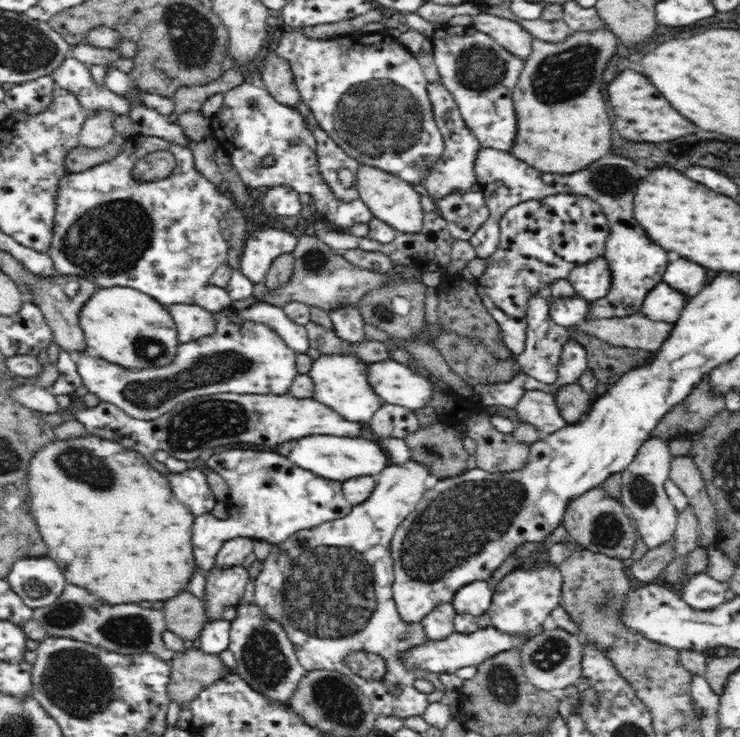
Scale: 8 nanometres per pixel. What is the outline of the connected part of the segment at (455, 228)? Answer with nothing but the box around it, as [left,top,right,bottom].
[436,191,489,241]

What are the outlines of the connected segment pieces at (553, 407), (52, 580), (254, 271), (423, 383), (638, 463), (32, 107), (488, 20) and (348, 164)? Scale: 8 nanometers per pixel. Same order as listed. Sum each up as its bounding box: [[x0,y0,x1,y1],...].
[[515,391,567,435],[6,557,67,610],[239,225,297,284],[364,358,432,411],[622,437,679,549],[3,76,55,115],[472,12,533,61],[314,126,361,202]]

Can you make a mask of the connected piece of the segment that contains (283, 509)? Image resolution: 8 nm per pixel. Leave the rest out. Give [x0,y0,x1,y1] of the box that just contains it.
[192,450,353,572]

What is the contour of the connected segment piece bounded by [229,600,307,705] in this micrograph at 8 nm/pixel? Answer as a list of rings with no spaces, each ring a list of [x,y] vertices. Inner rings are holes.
[[[242,600],[234,606],[237,617],[230,621],[230,652],[236,659],[236,672],[255,689],[271,700],[290,705],[292,692],[307,670],[299,663],[292,641],[278,620],[264,617],[264,612],[255,602],[245,604]]]

